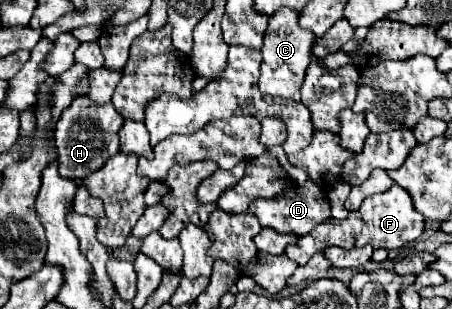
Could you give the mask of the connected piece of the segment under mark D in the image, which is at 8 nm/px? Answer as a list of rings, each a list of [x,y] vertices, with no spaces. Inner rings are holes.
[[[307,180],[305,186],[289,186],[277,198],[271,198],[271,200],[259,198],[259,200],[251,202],[249,212],[259,218],[263,228],[271,228],[279,234],[295,234],[299,238],[299,236],[305,236],[309,230],[313,230],[313,226],[325,222],[325,218],[331,216],[331,206],[329,206],[327,192],[321,186]]]

